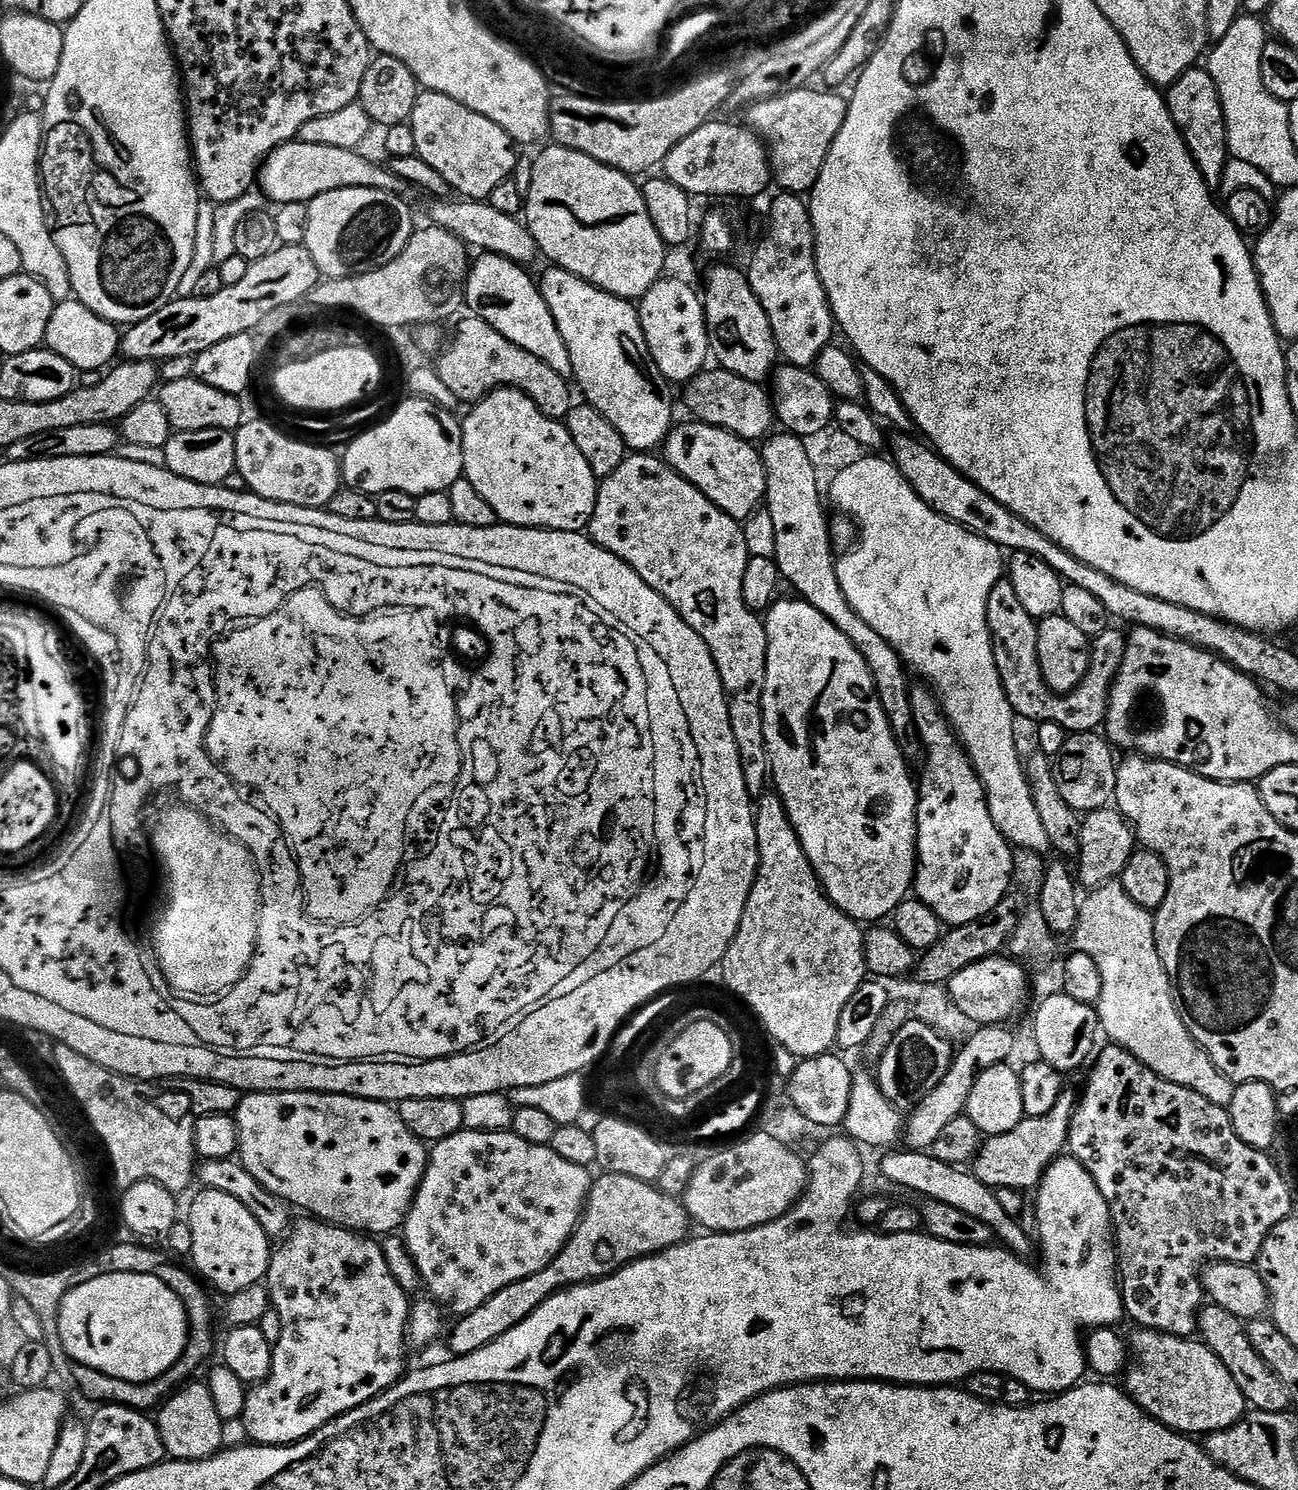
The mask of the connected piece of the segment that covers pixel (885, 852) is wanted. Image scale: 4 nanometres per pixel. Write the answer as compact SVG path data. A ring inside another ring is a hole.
M791 598L792 600L777 599L772 607L766 613L766 627L768 630L768 657L766 658L766 678L764 679L764 693L762 694L762 714L764 715L764 733L766 734L766 746L768 747L768 762L770 765L770 780L774 785L775 795L779 796L780 801L786 806L786 814L790 818L790 822L794 826L794 830L798 834L798 838L802 842L802 850L806 850L806 858L810 862L810 866L816 872L816 877L820 879L820 887L832 900L834 906L838 906L838 910L842 910L850 919L857 922L865 922L864 920L872 920L868 922L884 922L884 920L895 913L896 908L902 901L909 899L910 893L914 888L916 879L916 802L918 799L918 784L908 773L909 761L904 755L904 751L900 748L899 742L896 741L896 735L892 733L890 722L886 718L886 710L882 710L882 702L878 698L878 690L874 678L870 674L870 666L866 666L866 658L862 658L862 654L858 654L858 650L854 646L854 642L850 642L846 638L846 634L842 634L842 630L838 630L838 626L834 626L834 622L830 622L830 618L826 618L826 614L814 610L814 606L810 606L810 602L799 598ZM876 800L888 800L884 804L881 812L872 813L872 807L875 806Z

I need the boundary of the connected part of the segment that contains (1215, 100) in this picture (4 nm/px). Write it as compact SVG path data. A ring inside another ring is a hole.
M1204 66L1186 70L1186 74L1182 74L1182 78L1175 80L1166 90L1166 99L1170 118L1174 118L1202 178L1208 183L1209 188L1219 189L1224 167L1228 165L1230 159L1230 153L1222 98L1218 94L1218 86L1214 82L1214 78Z

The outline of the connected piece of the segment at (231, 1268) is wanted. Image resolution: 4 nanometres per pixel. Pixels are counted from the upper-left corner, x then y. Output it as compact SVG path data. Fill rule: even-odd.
M213 1188L200 1190L192 1200L192 1209L186 1213L186 1219L194 1234L191 1263L196 1263L197 1270L218 1291L223 1294L241 1292L267 1277L270 1238L262 1230L258 1218L254 1218L238 1198Z

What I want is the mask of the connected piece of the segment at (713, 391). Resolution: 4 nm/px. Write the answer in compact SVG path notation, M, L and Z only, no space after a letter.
M716 366L711 370L699 372L695 378L683 385L684 404L693 412L697 421L709 424L715 428L721 428L727 432L733 432L738 438L749 442L760 442L773 431L772 424L777 423L776 409L769 389L763 383L755 380L747 380L738 374L728 372L724 368Z

